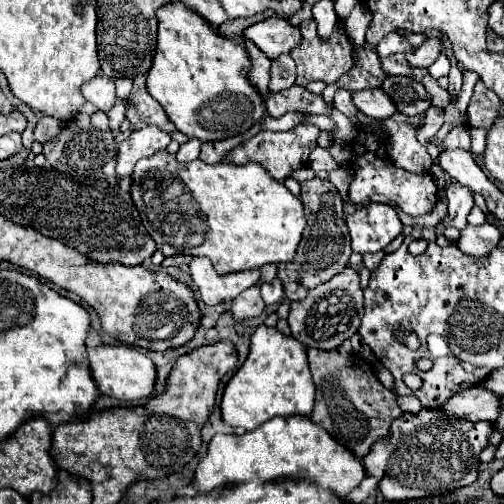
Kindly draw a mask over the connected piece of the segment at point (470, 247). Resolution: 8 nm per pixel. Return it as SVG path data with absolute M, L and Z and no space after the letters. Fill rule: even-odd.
M483 223L479 227L473 227L473 225L467 225L463 231L461 231L461 237L459 237L459 247L463 253L475 257L475 259L481 259L483 255L489 255L497 243L501 239L501 233L499 229L493 225L493 223Z

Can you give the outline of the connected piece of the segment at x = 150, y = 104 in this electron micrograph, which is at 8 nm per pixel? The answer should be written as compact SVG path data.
M139 75L139 79L133 81L133 91L127 97L127 119L135 129L141 129L145 125L157 125L161 131L175 131L173 123L167 119L163 107L147 93L145 77Z

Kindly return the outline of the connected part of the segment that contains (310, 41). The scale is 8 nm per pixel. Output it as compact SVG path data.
M313 19L309 21L303 21L299 25L301 29L301 45L295 47L295 51L291 51L295 63L297 63L297 85L305 87L309 81L325 81L325 83L335 83L341 75L345 75L351 67L353 67L353 43L349 41L345 29L341 23L335 25L333 33L329 39L323 39L319 33L317 33L317 25Z

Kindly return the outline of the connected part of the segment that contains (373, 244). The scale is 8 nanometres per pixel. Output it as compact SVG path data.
M371 203L365 207L359 207L353 215L345 217L347 227L349 227L349 237L351 237L351 247L355 253L375 253L385 249L403 229L403 223L397 215L397 209L387 203Z

